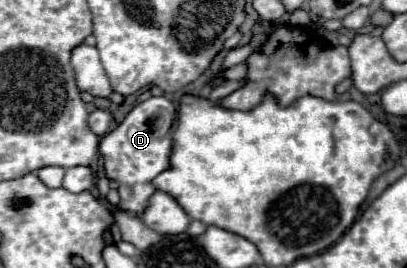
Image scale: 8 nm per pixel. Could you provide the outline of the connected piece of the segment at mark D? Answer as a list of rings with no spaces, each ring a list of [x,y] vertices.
[[[160,96],[160,98],[148,98],[146,102],[136,104],[124,122],[110,134],[106,134],[100,142],[100,154],[104,156],[104,168],[106,176],[110,180],[116,180],[118,192],[120,192],[120,208],[128,212],[142,212],[148,198],[156,192],[152,186],[152,180],[168,168],[168,156],[172,150],[172,138],[170,132],[172,124],[176,120],[176,106]]]

